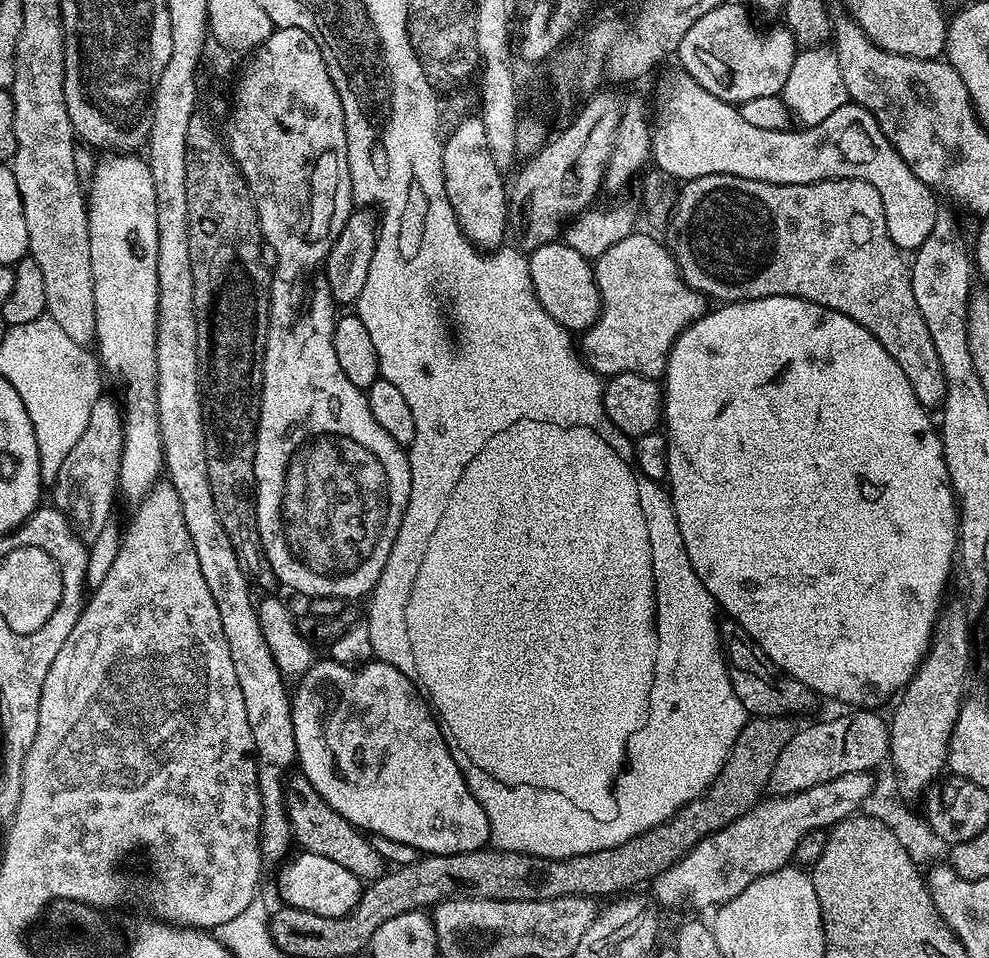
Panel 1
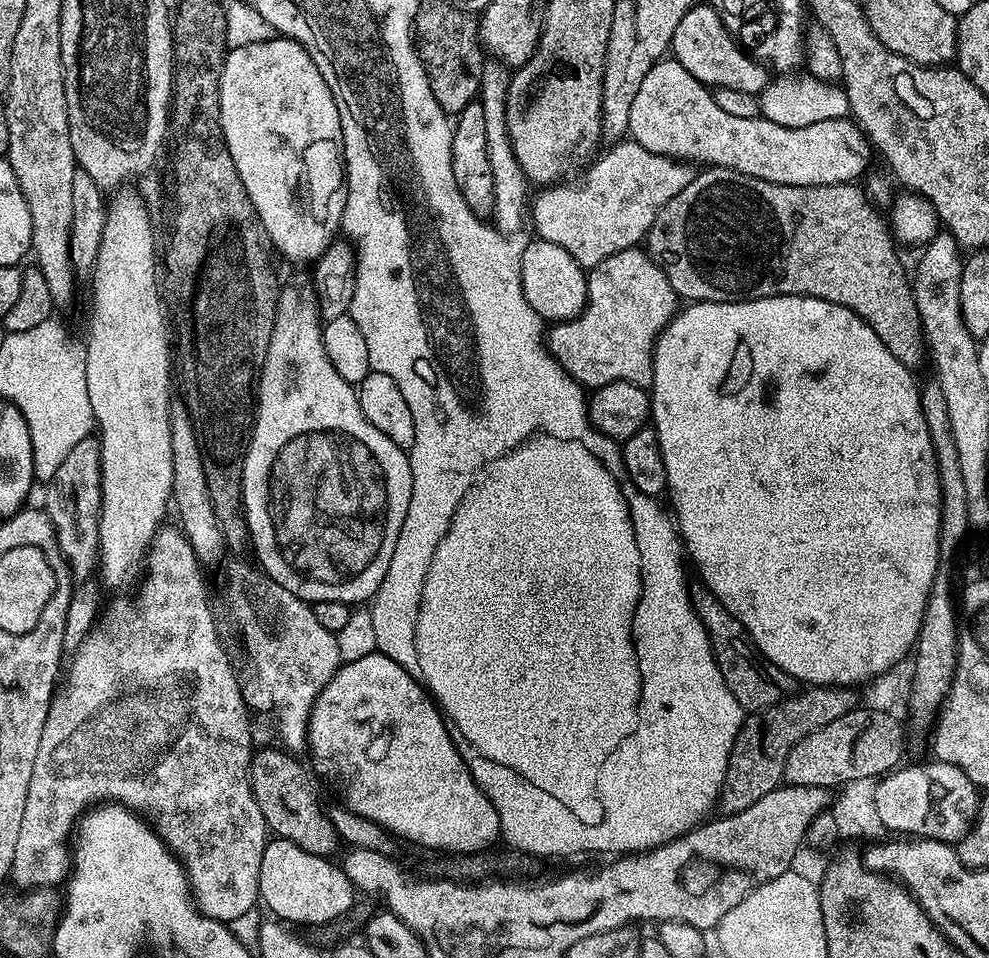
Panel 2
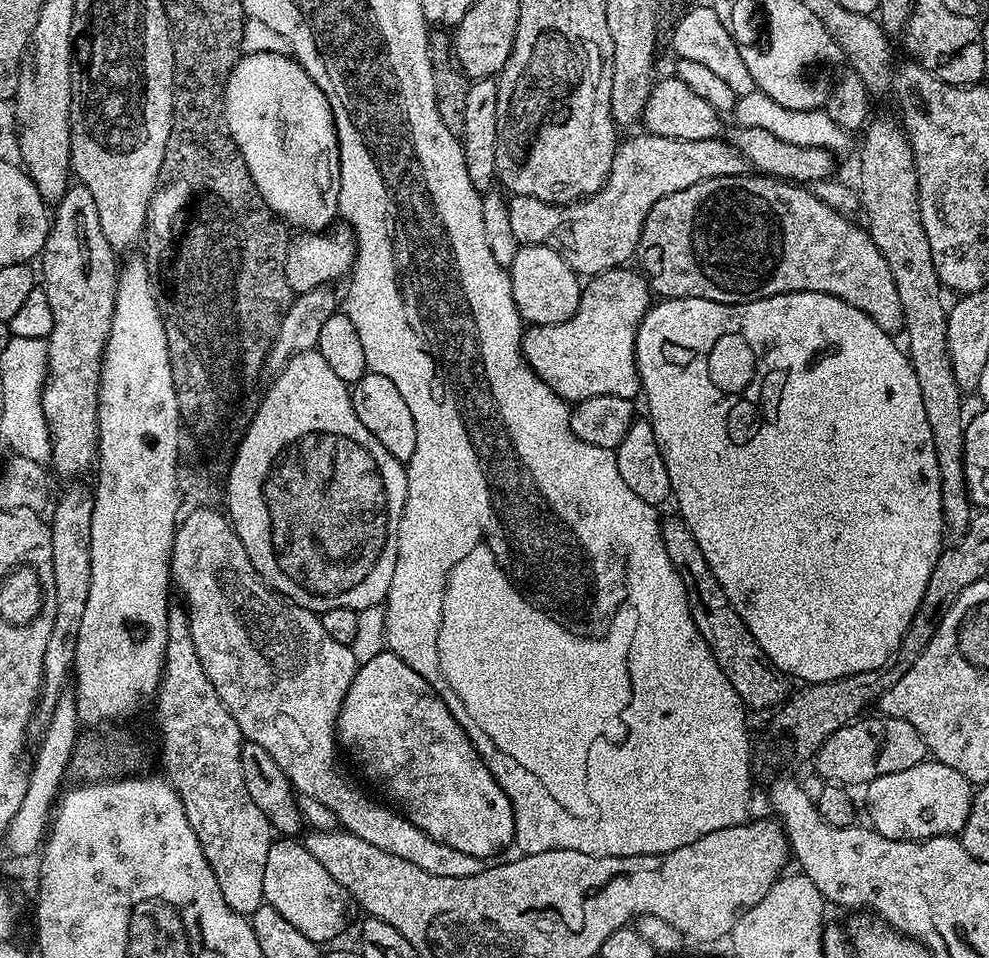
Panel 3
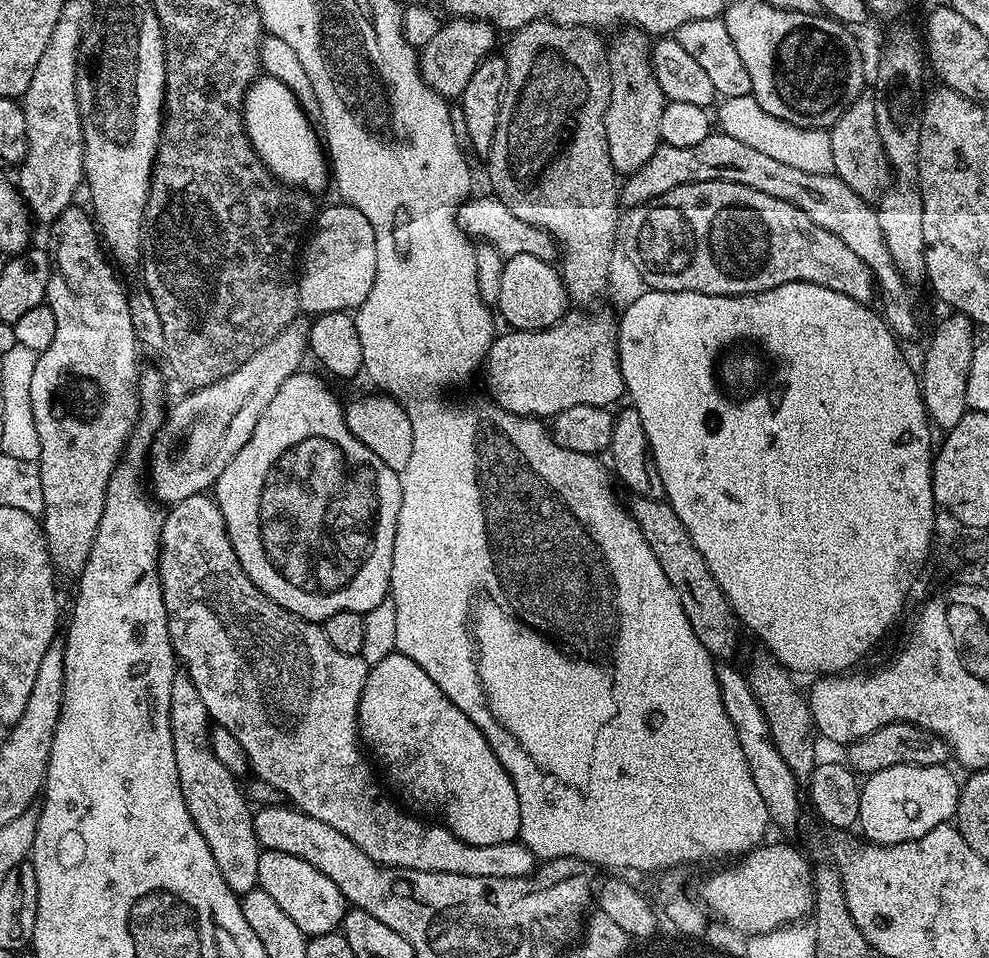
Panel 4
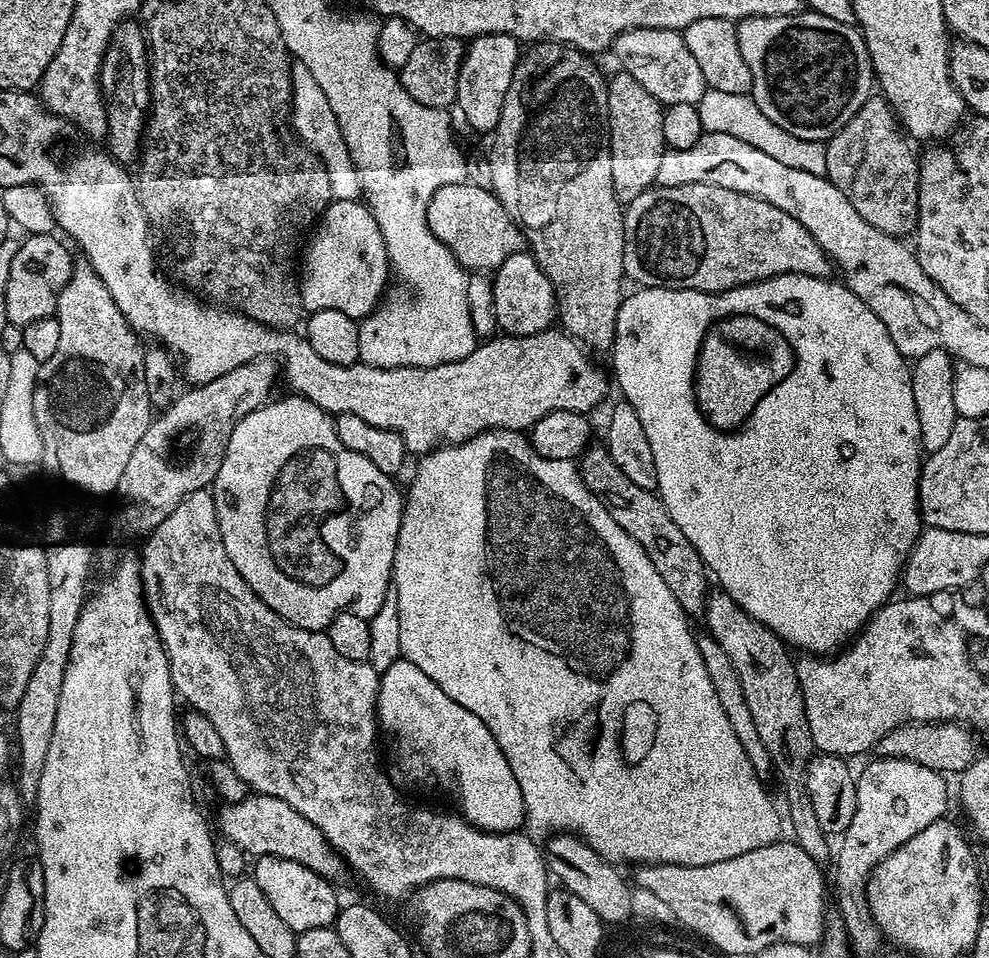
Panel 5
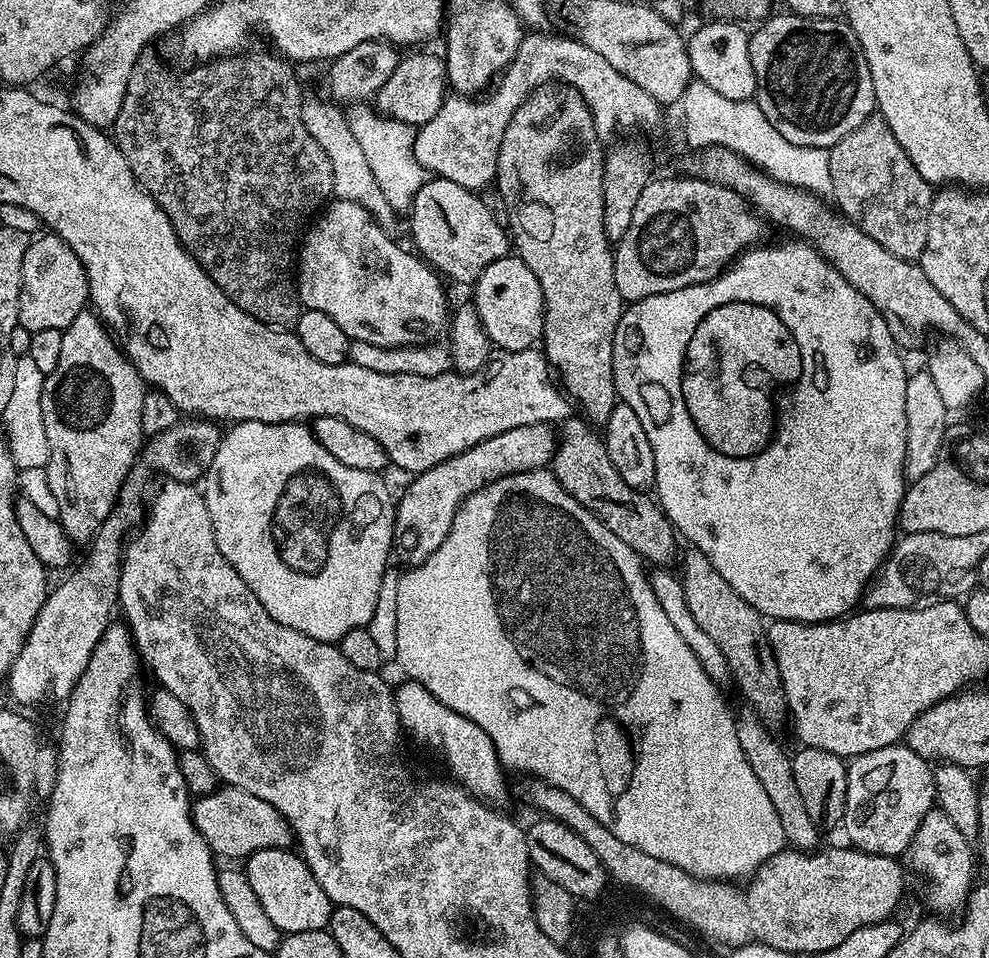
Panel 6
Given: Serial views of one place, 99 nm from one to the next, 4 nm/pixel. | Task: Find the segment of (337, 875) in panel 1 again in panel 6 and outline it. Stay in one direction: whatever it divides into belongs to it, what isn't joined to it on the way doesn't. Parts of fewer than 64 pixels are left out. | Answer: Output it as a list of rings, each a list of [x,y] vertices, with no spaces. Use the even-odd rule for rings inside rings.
[[[286,848],[258,850],[247,857],[246,871],[254,894],[258,894],[258,902],[262,902],[262,910],[266,910],[281,933],[327,929],[334,905],[322,886],[318,886],[303,856]]]

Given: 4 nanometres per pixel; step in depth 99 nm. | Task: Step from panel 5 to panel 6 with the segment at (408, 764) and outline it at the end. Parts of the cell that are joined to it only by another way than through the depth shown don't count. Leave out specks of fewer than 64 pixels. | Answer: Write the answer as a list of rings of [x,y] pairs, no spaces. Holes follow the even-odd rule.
[[[405,679],[404,684],[395,685],[394,699],[396,702],[396,713],[400,719],[401,729],[408,732],[416,740],[421,740],[428,748],[433,748],[436,752],[444,755],[444,760],[448,763],[448,768],[453,772],[455,783],[461,788],[467,788],[468,792],[475,796],[477,800],[483,800],[485,804],[500,806],[500,803],[510,796],[510,784],[504,779],[506,769],[500,763],[494,742],[482,726],[470,722],[462,714],[450,710],[426,686],[422,686],[417,680]]]

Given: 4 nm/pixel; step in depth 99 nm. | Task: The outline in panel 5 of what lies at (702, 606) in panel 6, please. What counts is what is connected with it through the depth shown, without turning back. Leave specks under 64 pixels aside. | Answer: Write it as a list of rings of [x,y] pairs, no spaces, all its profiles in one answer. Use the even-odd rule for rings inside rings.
[[[716,590],[707,597],[704,606],[704,615],[702,617],[703,623],[708,623],[707,631],[716,639],[718,646],[722,646],[722,650],[726,650],[727,656],[730,658],[730,663],[734,666],[734,671],[738,673],[738,678],[742,682],[742,694],[746,694],[746,707],[750,710],[751,716],[754,717],[754,726],[758,729],[758,738],[762,738],[762,742],[766,746],[766,754],[770,754],[772,759],[772,766],[774,769],[774,776],[780,779],[780,784],[784,787],[784,800],[788,803],[788,816],[786,812],[786,820],[792,823],[791,835],[794,837],[794,842],[798,846],[802,846],[802,850],[806,850],[806,854],[810,854],[810,858],[814,858],[814,862],[818,865],[827,865],[827,860],[831,858],[832,852],[828,849],[830,837],[827,832],[822,830],[822,826],[818,826],[818,817],[814,814],[814,805],[810,802],[810,794],[806,790],[806,770],[810,766],[814,755],[814,745],[812,742],[812,735],[810,734],[810,722],[806,722],[806,706],[802,702],[802,690],[800,689],[800,680],[796,676],[796,660],[793,653],[790,651],[789,645],[774,635],[766,626],[762,626],[762,622],[758,622],[754,618],[750,618],[750,614],[746,614],[746,610],[742,610],[742,606],[738,606],[738,602],[734,602],[734,598],[727,596],[724,591]]]

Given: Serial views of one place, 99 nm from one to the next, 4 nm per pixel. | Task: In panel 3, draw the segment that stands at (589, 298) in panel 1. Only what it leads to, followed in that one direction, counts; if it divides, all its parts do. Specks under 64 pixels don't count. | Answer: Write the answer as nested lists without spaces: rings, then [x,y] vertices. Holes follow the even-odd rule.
[[[541,244],[517,247],[508,277],[520,319],[532,326],[566,322],[580,305],[581,277],[552,248]]]

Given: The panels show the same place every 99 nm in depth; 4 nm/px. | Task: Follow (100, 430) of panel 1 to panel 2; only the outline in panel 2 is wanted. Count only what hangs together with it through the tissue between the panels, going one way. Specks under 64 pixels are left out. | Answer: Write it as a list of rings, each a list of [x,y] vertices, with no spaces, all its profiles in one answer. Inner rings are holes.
[[[97,437],[82,439],[66,454],[58,473],[47,485],[44,510],[51,518],[61,557],[67,561],[71,577],[84,582],[93,577],[99,563],[101,512],[101,452]]]

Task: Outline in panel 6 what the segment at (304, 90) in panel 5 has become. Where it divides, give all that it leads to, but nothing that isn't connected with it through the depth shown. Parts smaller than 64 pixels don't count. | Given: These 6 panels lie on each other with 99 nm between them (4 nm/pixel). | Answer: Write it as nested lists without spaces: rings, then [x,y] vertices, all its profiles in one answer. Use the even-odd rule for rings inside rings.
[[[307,101],[303,106],[302,122],[306,130],[310,131],[318,146],[325,151],[327,158],[334,171],[333,195],[344,201],[354,202],[362,206],[364,210],[370,213],[376,222],[382,234],[391,241],[398,242],[401,239],[399,213],[395,212],[390,202],[386,200],[386,194],[383,193],[381,186],[374,179],[374,174],[367,165],[366,156],[362,153],[362,146],[358,143],[358,138],[349,128],[347,115],[333,103]]]

